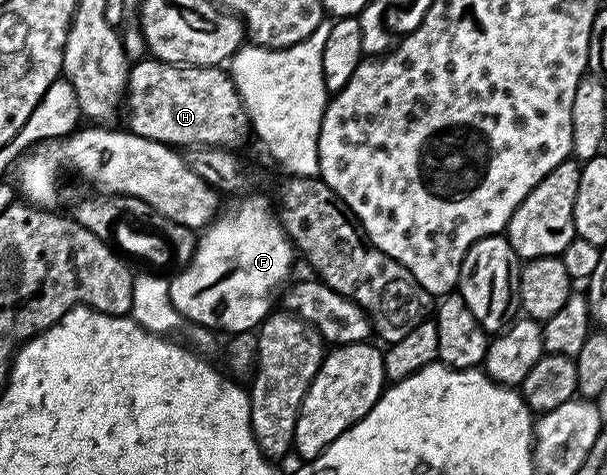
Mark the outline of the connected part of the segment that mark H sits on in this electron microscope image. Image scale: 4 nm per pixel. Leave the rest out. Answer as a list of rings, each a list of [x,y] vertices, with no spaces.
[[[144,56],[128,69],[125,91],[126,129],[132,134],[160,142],[172,148],[215,146],[235,148],[249,130],[249,119],[235,82],[226,69],[217,66],[178,66],[159,58]]]

